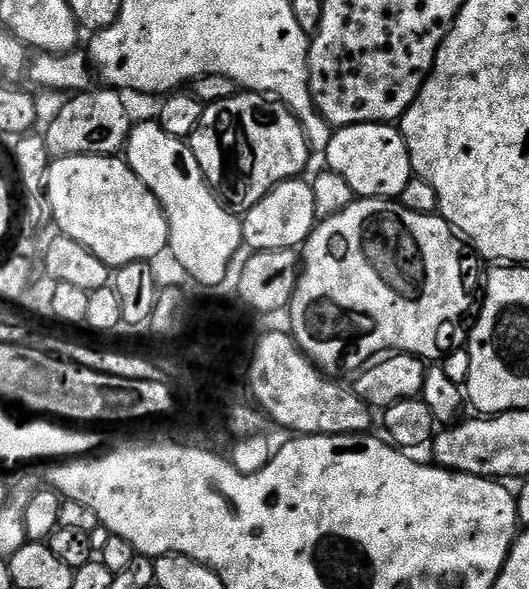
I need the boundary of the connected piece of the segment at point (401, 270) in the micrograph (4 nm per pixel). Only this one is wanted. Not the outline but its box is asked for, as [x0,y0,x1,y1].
[287,198,483,377]

